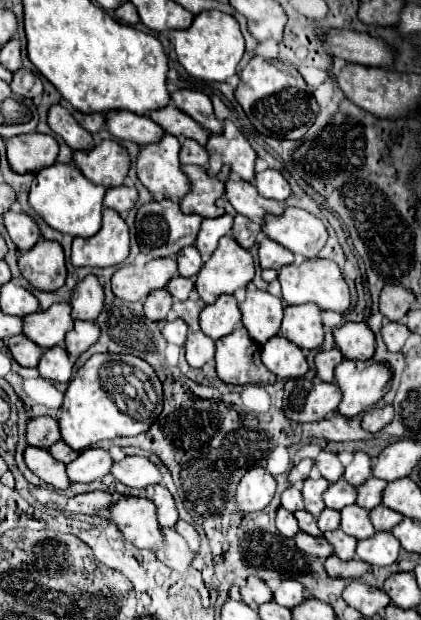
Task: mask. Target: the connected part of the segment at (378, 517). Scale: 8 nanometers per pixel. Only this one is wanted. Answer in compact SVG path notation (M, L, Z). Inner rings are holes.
M377 505L375 509L371 509L371 521L375 525L377 531L391 531L397 523L403 521L403 515L385 507L385 505Z

